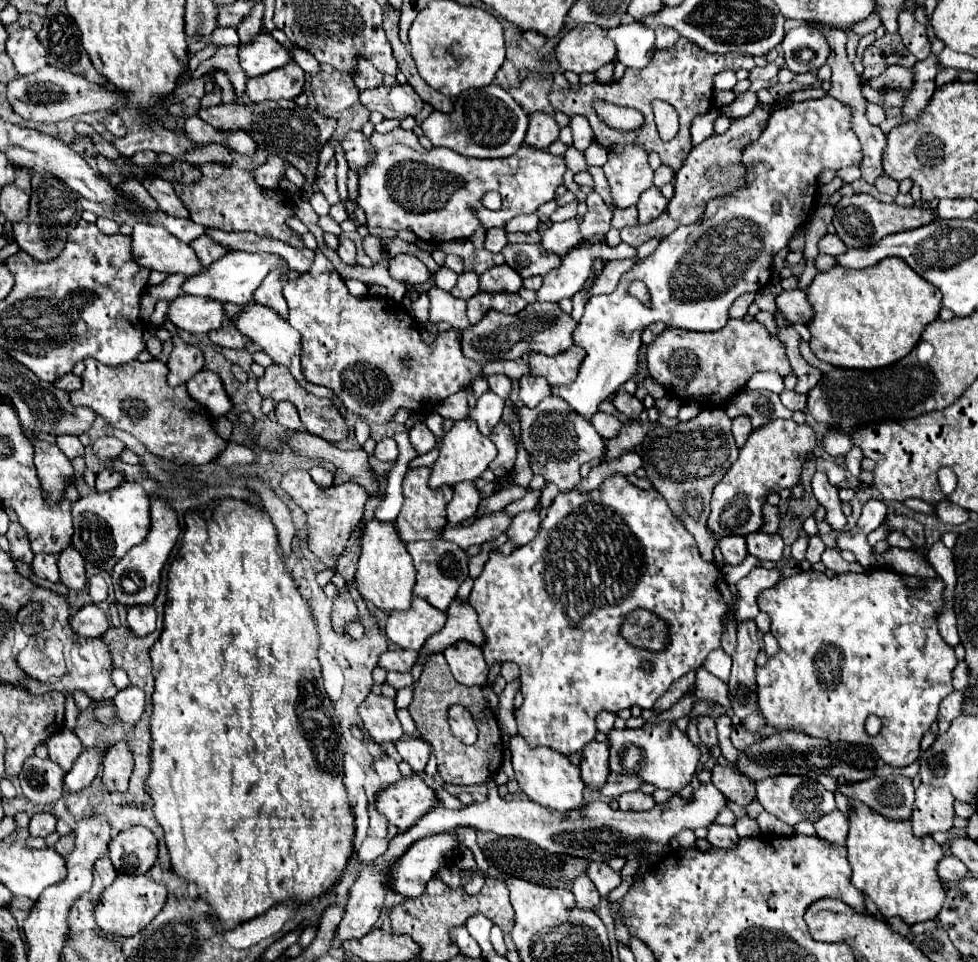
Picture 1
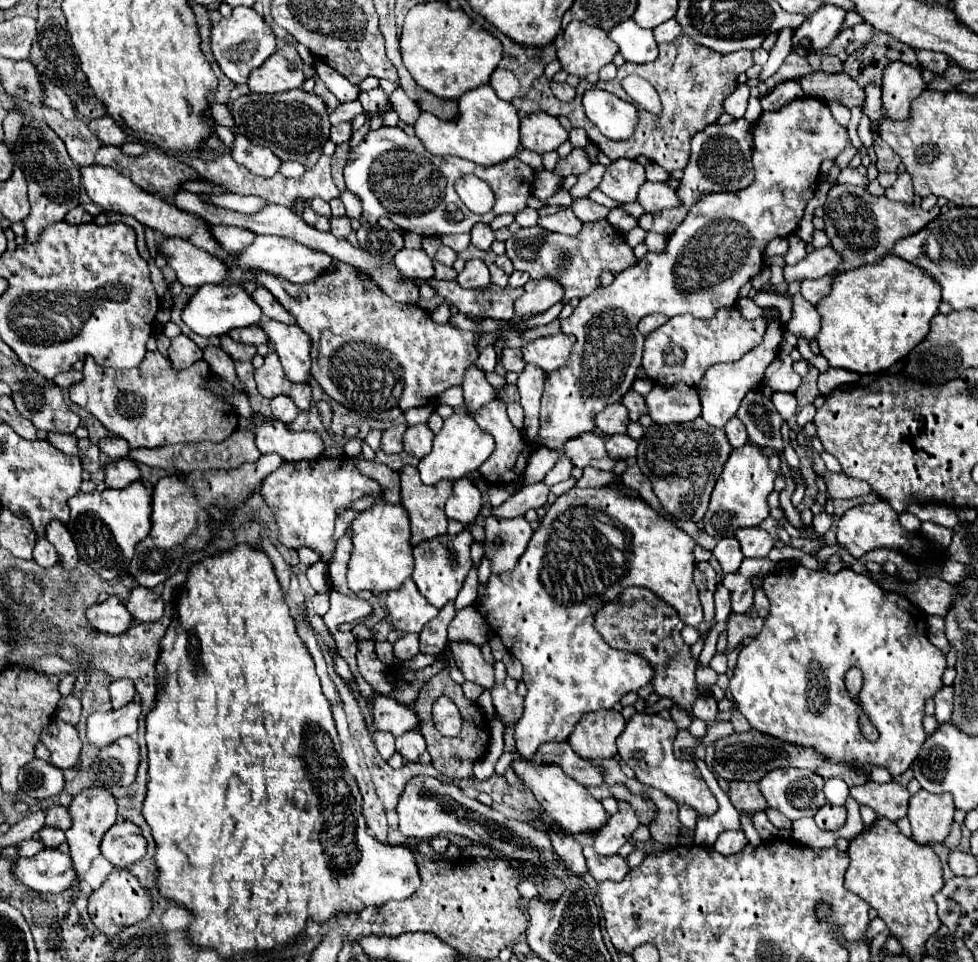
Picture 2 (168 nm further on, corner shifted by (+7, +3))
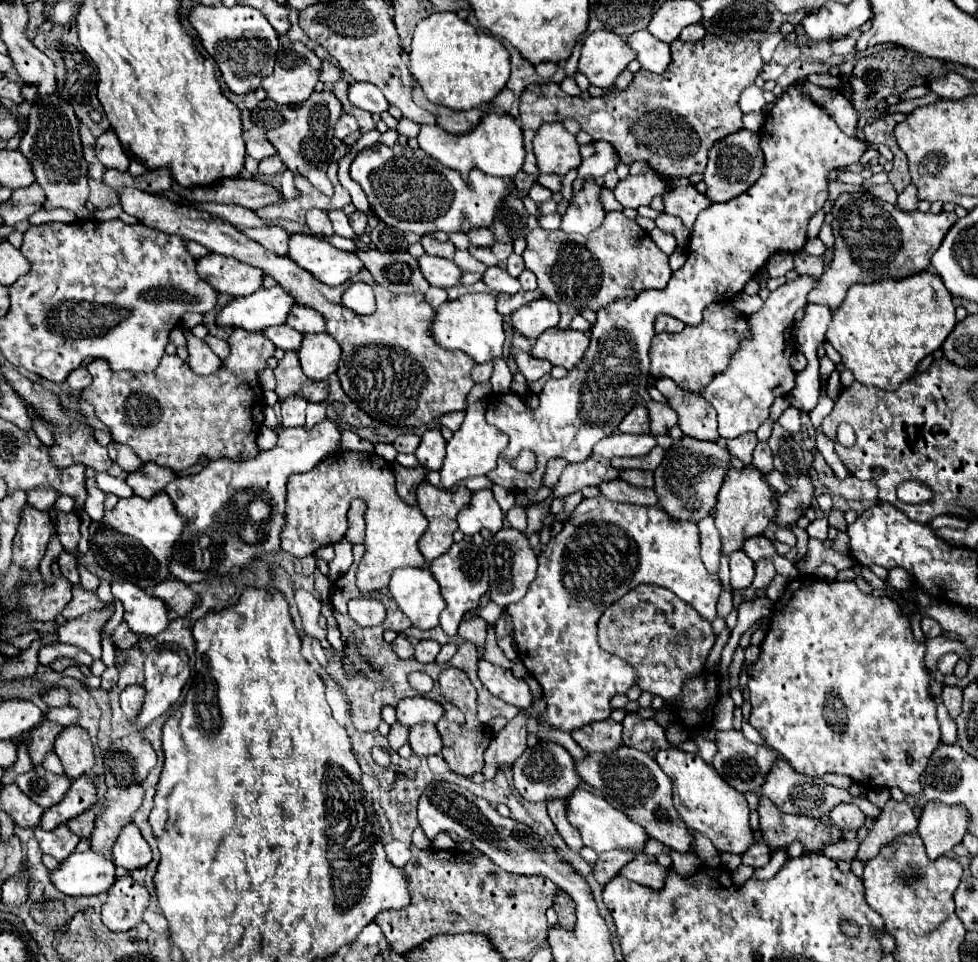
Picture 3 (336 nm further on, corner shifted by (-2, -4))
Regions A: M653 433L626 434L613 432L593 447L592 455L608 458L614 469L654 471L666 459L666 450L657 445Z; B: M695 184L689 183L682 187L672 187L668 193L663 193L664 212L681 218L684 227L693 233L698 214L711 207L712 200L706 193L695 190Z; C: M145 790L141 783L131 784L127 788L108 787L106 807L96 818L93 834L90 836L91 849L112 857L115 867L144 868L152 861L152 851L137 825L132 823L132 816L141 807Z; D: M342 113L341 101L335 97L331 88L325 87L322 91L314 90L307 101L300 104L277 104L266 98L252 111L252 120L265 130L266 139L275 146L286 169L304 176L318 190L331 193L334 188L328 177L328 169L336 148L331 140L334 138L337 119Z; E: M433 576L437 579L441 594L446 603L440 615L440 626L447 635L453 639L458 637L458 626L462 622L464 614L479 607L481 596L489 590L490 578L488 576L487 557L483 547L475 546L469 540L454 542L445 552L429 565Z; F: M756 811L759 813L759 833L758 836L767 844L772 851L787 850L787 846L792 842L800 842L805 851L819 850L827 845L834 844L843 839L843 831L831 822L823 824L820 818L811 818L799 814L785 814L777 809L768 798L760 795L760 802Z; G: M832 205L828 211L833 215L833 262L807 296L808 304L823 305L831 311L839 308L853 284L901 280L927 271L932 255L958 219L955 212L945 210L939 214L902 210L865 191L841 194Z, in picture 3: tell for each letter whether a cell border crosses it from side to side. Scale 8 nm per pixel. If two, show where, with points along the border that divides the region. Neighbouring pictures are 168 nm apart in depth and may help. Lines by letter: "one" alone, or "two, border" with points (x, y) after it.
A: two, border (656, 445), (647, 453), (638, 457), (615, 456), (610, 459)
B: one
C: two, border (131, 823), (128, 822), (118, 832), (111, 847), (111, 855)
D: one
E: one
F: one
G: one

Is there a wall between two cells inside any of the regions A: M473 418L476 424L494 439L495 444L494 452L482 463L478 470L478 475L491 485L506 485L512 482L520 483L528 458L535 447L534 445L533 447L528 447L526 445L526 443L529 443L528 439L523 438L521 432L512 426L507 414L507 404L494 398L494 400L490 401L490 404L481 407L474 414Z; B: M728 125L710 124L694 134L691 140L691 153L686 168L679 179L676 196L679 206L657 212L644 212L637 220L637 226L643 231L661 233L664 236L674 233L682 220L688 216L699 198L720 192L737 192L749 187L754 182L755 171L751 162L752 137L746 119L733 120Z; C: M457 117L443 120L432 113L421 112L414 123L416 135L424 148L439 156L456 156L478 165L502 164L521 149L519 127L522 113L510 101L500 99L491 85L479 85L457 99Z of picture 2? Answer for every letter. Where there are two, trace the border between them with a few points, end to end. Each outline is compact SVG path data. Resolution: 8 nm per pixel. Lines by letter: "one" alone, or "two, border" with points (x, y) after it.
A: one
B: one
C: one

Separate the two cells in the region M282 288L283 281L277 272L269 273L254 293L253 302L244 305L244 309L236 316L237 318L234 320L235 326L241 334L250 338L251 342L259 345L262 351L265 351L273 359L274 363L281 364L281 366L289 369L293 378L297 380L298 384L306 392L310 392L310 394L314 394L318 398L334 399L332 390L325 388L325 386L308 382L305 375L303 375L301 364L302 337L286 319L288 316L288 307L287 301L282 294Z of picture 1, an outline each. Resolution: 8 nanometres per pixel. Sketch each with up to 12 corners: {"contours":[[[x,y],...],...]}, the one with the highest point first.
{"contours":[[[277,272],[267,275],[253,302],[288,316],[282,294],[283,281]],[[254,302],[234,323],[239,332],[289,369],[298,384],[334,399],[308,382],[301,364],[302,337],[286,318]]]}

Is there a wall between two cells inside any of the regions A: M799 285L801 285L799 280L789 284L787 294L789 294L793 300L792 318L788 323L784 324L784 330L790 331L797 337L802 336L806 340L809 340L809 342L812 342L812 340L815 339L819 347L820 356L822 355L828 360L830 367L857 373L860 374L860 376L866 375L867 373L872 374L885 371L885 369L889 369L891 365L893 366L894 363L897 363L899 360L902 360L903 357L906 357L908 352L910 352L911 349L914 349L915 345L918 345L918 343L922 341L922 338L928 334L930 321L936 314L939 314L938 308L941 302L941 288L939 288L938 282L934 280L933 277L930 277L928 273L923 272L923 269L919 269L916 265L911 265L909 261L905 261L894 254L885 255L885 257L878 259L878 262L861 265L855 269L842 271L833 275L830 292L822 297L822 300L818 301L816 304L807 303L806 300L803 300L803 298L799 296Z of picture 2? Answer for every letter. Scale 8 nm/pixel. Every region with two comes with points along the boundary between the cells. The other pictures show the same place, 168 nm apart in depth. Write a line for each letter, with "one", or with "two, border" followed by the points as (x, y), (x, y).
A: two, border (815, 304), (815, 310), (820, 317), (819, 328), (815, 338)

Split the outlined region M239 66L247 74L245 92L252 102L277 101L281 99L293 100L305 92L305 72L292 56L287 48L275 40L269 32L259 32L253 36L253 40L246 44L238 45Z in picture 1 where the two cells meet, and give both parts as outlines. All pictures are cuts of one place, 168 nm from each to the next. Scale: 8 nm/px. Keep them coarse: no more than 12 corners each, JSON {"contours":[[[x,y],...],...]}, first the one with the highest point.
{"contours":[[[263,30],[238,47],[248,79],[285,67],[290,51]],[[294,60],[246,81],[252,102],[293,100],[305,92]]]}

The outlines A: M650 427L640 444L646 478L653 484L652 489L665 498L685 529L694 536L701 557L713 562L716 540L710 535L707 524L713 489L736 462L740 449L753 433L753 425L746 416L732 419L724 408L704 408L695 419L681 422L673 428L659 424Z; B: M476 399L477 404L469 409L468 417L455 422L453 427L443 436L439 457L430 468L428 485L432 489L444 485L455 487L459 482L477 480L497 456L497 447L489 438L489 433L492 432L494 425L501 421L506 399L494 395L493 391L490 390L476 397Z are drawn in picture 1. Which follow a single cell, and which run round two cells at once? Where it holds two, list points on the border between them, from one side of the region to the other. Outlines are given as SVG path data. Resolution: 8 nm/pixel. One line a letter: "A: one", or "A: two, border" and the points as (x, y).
A: two, border (732, 419), (731, 432), (734, 442), (739, 449)
B: two, border (468, 417), (474, 421), (482, 433), (488, 436)

